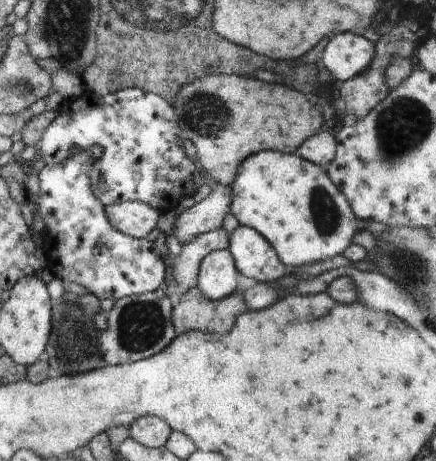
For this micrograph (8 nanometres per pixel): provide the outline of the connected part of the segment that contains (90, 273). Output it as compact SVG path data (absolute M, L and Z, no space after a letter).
M92 145L63 163L45 165L38 173L40 197L32 206L36 207L46 224L44 231L40 234L40 240L43 242L47 267L53 274L61 278L64 283L73 282L83 286L99 299L110 298L110 300L117 301L122 297L158 290L160 284L164 282L166 266L155 251L154 242L125 235L115 228L105 213L105 204L93 193L89 170L100 157L100 150L99 146Z

